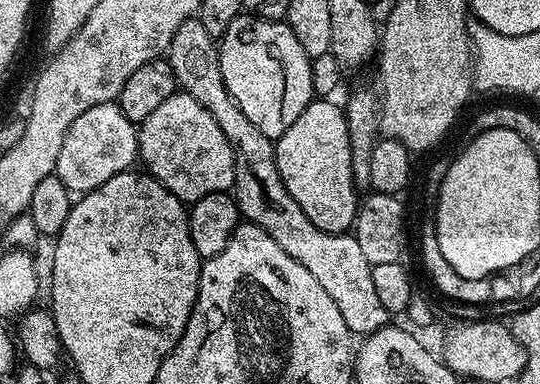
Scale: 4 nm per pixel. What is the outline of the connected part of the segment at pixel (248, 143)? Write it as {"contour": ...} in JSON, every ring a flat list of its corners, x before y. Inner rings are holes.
{"contour":[[194,16,179,24,179,32,171,40,167,51,167,60,175,72,178,87,189,94,211,116,215,116,215,124,223,128,223,136,233,149,235,160,235,180,231,191,237,201,240,217,246,222,254,222,291,260,299,260,315,281,331,300,335,300,335,308,343,315,343,324,347,324,349,333,364,336,375,333,379,328,390,325,391,316,379,296,375,293,375,279,371,277,373,266,363,256,359,248,359,240,352,233,328,234,323,228,315,228,311,220,307,220,307,212,295,204,295,196,287,192,287,184,283,184,283,176,279,176,277,167,277,147,274,139,263,136,247,116,235,104,231,92,223,84,223,72,219,68,219,46,212,36,203,28,200,17]]}

